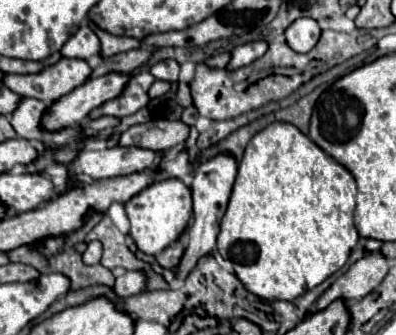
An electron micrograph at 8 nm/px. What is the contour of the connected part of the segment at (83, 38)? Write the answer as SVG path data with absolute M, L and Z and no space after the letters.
M83 25L63 45L61 55L63 57L75 57L75 59L89 59L91 55L99 55L99 39L87 25Z

